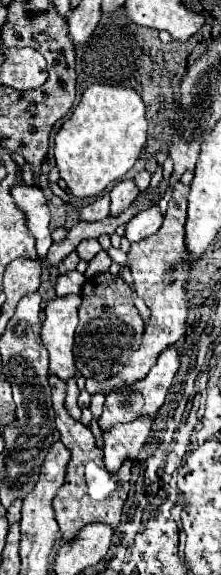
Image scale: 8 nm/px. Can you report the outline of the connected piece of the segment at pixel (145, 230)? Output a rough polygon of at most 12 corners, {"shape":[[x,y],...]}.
{"shape":[[157,207],[137,213],[125,225],[131,243],[153,235],[163,223]]}

